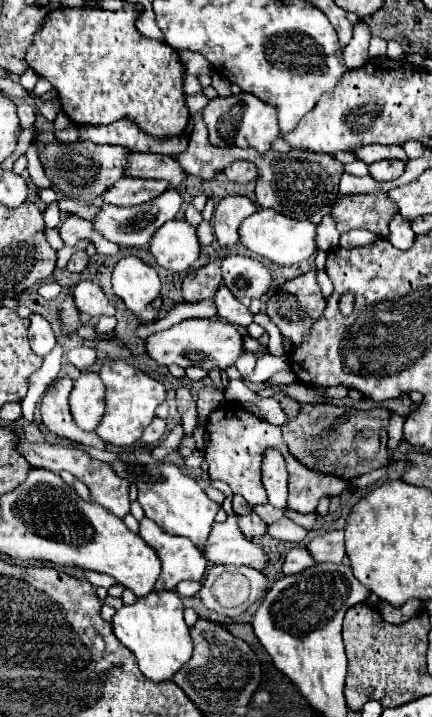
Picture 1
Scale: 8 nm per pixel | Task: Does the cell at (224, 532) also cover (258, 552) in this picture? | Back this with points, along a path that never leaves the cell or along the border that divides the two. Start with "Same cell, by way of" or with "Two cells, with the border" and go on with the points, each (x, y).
Same cell, by way of (240, 543)

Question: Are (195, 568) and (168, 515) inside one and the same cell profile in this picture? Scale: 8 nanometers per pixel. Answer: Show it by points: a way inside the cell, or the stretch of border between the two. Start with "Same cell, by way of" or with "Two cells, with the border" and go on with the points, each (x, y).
Two cells, with the border (146, 517), (151, 519), (166, 533), (188, 538), (189, 542), (202, 549)

